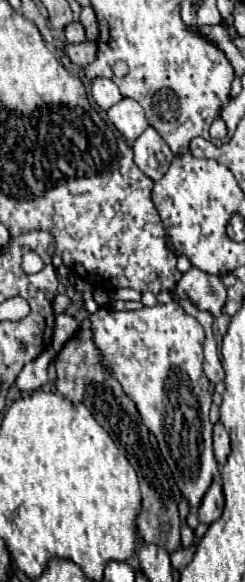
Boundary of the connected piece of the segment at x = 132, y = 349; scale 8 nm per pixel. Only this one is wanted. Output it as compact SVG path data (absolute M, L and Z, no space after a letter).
M171 300L169 304L155 304L151 308L141 308L135 312L131 310L117 312L109 306L103 306L95 314L91 314L89 320L95 334L95 344L103 354L103 364L115 374L123 390L135 402L143 424L149 428L149 432L155 434L159 450L167 466L171 468L175 484L181 490L187 504L199 506L209 484L213 482L213 476L217 474L217 462L213 458L213 440L211 440L213 424L209 422L211 394L209 380L203 374L203 342L205 342L203 326L193 316L185 314L175 300Z

